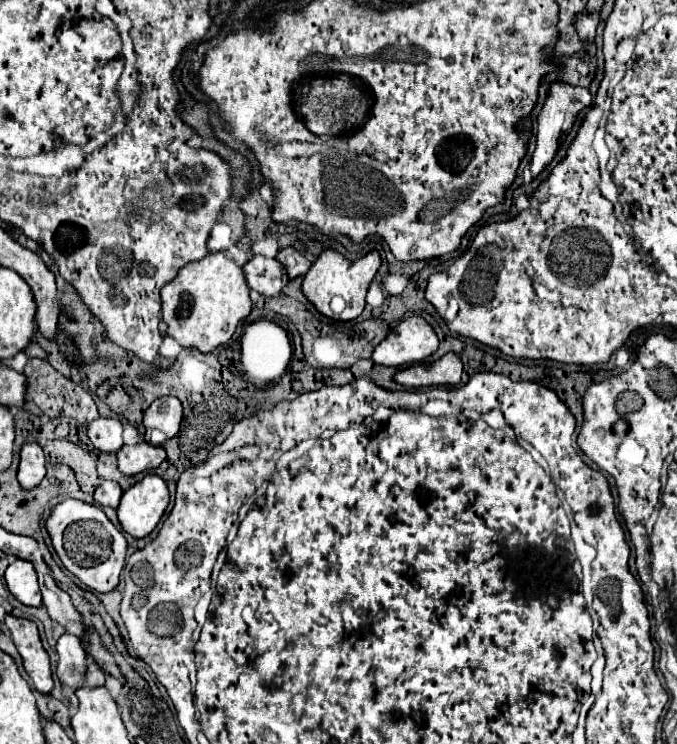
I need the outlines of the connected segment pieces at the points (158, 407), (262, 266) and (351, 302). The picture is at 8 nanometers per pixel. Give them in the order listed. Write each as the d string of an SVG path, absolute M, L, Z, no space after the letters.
M169 395L155 399L143 417L145 441L149 441L153 429L161 429L167 435L167 439L175 437L181 429L181 421L183 421L183 405L177 397Z
M255 255L245 265L245 277L253 291L259 291L265 297L281 295L283 287L289 283L289 275L277 259L267 259L263 255Z
M325 249L317 261L311 265L303 279L303 293L305 297L317 307L319 313L327 315L335 321L351 321L361 315L365 307L365 295L369 289L369 283L373 281L377 269L381 265L379 251L369 251L363 259L349 261L345 255L341 255L335 249Z

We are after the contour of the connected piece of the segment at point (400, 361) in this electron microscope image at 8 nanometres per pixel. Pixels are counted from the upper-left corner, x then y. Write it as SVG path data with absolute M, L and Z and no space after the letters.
M419 315L403 319L375 347L373 361L381 365L411 365L427 359L439 347L433 327Z

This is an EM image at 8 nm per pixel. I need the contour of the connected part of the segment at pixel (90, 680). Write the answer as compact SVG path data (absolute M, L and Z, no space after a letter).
M89 663L85 685L87 687L101 687L101 685L105 685L105 673L103 673L103 669L97 663Z

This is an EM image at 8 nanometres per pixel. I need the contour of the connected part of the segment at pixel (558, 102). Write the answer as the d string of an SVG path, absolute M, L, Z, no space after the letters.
M563 81L551 83L551 87L547 91L545 105L543 105L543 109L541 109L539 117L537 117L537 143L535 143L535 153L533 153L533 159L531 159L531 173L533 173L533 177L537 177L547 163L551 163L551 159L553 159L559 143L571 131L575 117L587 105L591 105L591 93L589 93L589 89L575 87L575 85L569 85L569 83L563 83Z

